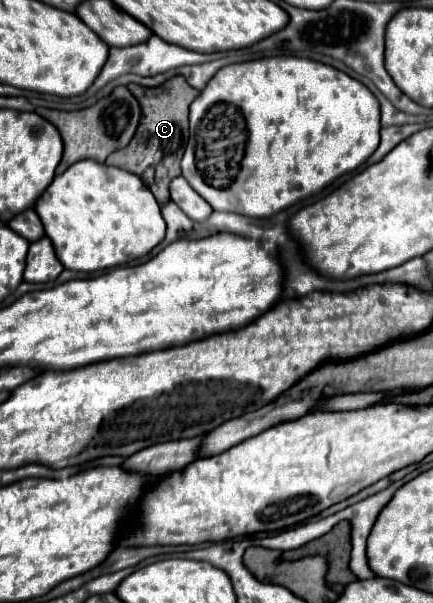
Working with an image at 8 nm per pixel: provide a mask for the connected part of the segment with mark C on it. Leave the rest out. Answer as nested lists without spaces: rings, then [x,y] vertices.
[[[181,75],[165,81],[159,87],[129,85],[127,89],[137,97],[141,105],[141,123],[131,143],[119,149],[117,153],[111,153],[111,157],[107,157],[107,165],[115,165],[139,175],[151,189],[159,205],[165,205],[169,201],[171,179],[181,175],[179,163],[189,137],[189,105],[199,95],[199,91],[193,89]]]

